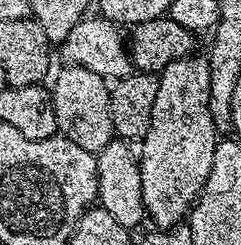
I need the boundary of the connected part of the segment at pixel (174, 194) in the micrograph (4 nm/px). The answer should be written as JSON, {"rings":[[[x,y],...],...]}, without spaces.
{"rings":[[[196,58],[179,59],[159,72],[158,98],[154,100],[154,113],[150,113],[150,129],[146,129],[138,147],[144,209],[147,218],[153,219],[156,222],[153,224],[160,229],[175,227],[177,223],[187,220],[200,198],[206,179],[210,177],[210,165],[214,165],[218,132],[214,117],[210,117],[210,63],[209,60]]]}

